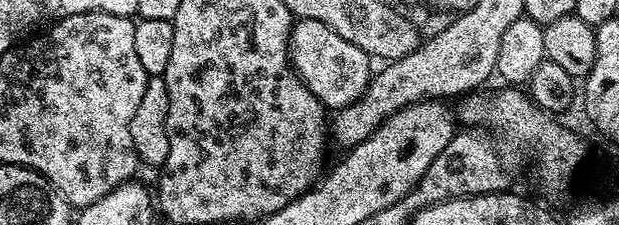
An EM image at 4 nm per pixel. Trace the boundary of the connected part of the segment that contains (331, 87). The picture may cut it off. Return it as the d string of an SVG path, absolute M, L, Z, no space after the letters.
M295 19L290 30L290 67L294 73L316 94L316 98L327 110L352 106L364 94L372 75L372 58L360 46L352 46L340 38L336 30L324 26L324 22Z

